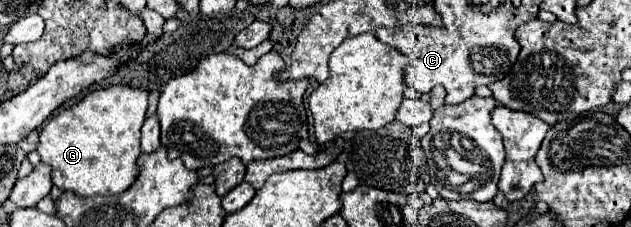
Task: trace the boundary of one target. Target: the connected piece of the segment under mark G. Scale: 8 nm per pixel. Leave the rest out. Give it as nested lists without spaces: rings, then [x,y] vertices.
[[[110,86],[104,90],[94,90],[86,94],[80,102],[62,110],[58,116],[48,120],[40,130],[36,152],[42,158],[42,164],[52,168],[52,182],[62,192],[74,192],[78,196],[96,196],[96,194],[120,194],[124,192],[138,176],[136,158],[140,156],[140,128],[148,108],[148,92],[130,86]]]

